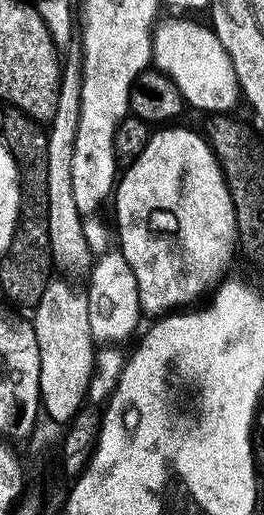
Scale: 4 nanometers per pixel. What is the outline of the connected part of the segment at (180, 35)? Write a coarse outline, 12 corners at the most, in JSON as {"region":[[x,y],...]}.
{"region":[[210,26],[152,32],[152,62],[191,108],[229,113],[241,94]]}

